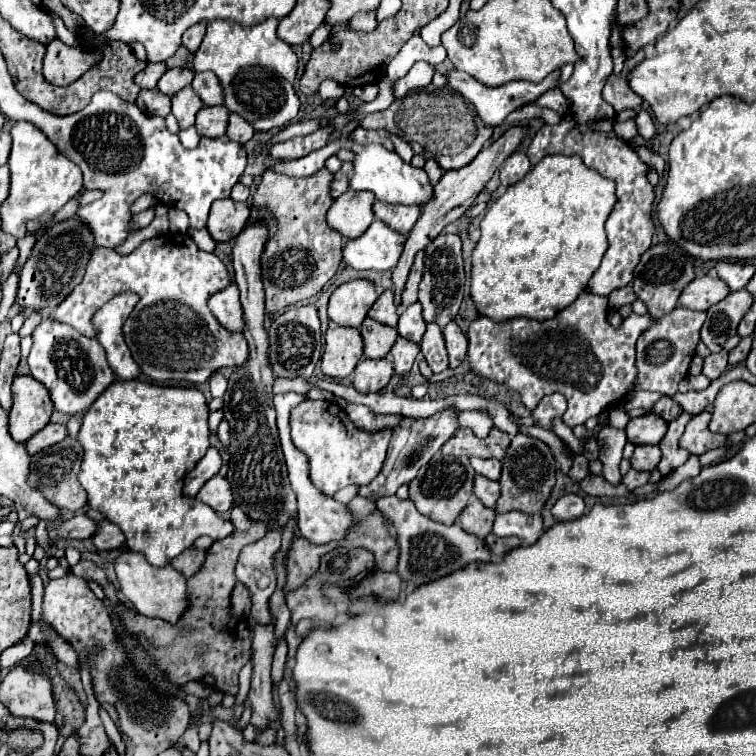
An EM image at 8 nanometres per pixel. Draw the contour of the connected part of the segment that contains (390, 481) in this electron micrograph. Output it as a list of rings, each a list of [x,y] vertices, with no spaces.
[[[455,410],[437,412],[437,414],[433,414],[427,420],[413,420],[413,418],[403,420],[393,430],[393,436],[391,436],[391,442],[389,442],[389,450],[387,450],[387,458],[383,462],[381,472],[367,486],[361,486],[359,494],[365,496],[365,498],[395,494],[401,484],[409,484],[415,478],[419,468],[423,464],[427,464],[435,452],[439,452],[439,448],[455,434],[457,428],[459,428],[459,424],[455,420]]]

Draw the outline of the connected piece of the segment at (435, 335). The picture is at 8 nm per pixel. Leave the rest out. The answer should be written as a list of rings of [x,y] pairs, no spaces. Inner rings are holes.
[[[433,322],[427,324],[427,332],[425,332],[423,342],[421,342],[421,352],[423,352],[427,364],[431,366],[433,372],[443,372],[443,370],[449,368],[443,332],[441,332],[441,328],[435,326]]]

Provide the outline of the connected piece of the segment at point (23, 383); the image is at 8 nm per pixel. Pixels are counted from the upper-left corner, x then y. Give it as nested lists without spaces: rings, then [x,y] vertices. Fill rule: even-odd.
[[[17,376],[13,382],[13,408],[9,412],[9,432],[15,442],[27,442],[45,428],[53,414],[51,394],[31,376]]]

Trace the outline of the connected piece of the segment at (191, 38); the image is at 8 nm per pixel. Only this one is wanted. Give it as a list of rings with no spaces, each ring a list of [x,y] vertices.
[[[201,22],[201,24],[195,24],[195,26],[191,26],[191,28],[183,34],[183,46],[185,46],[189,52],[195,52],[195,50],[199,48],[203,36],[205,36],[205,24],[203,24],[203,22]]]

